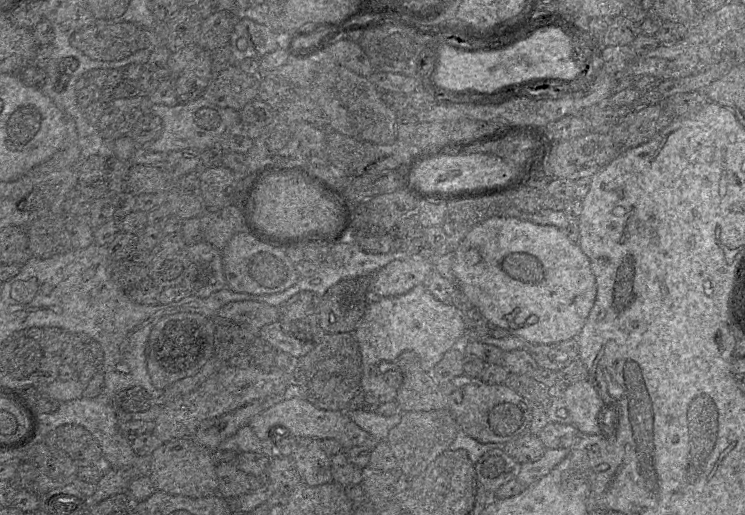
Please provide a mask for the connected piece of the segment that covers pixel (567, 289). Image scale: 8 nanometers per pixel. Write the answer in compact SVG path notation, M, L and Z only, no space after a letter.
M493 216L474 226L454 251L453 281L466 297L480 310L482 317L492 327L506 329L529 344L555 344L577 338L583 328L596 298L596 280L588 257L578 243L569 240L564 230L553 225L540 225L509 216Z

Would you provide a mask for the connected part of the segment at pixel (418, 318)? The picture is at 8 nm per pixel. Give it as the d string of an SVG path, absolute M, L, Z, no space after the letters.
M419 284L399 296L374 296L353 334L362 358L361 389L366 394L377 396L384 403L396 399L402 375L395 369L381 374L379 364L396 364L397 358L403 352L414 351L419 356L421 368L432 372L449 350L465 342L467 321L453 304L439 301L424 284Z

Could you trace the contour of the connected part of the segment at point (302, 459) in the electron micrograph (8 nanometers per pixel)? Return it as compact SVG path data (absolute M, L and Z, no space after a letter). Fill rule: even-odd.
M297 439L297 448L291 457L301 477L301 483L319 486L333 482L331 456L322 448L322 440Z

